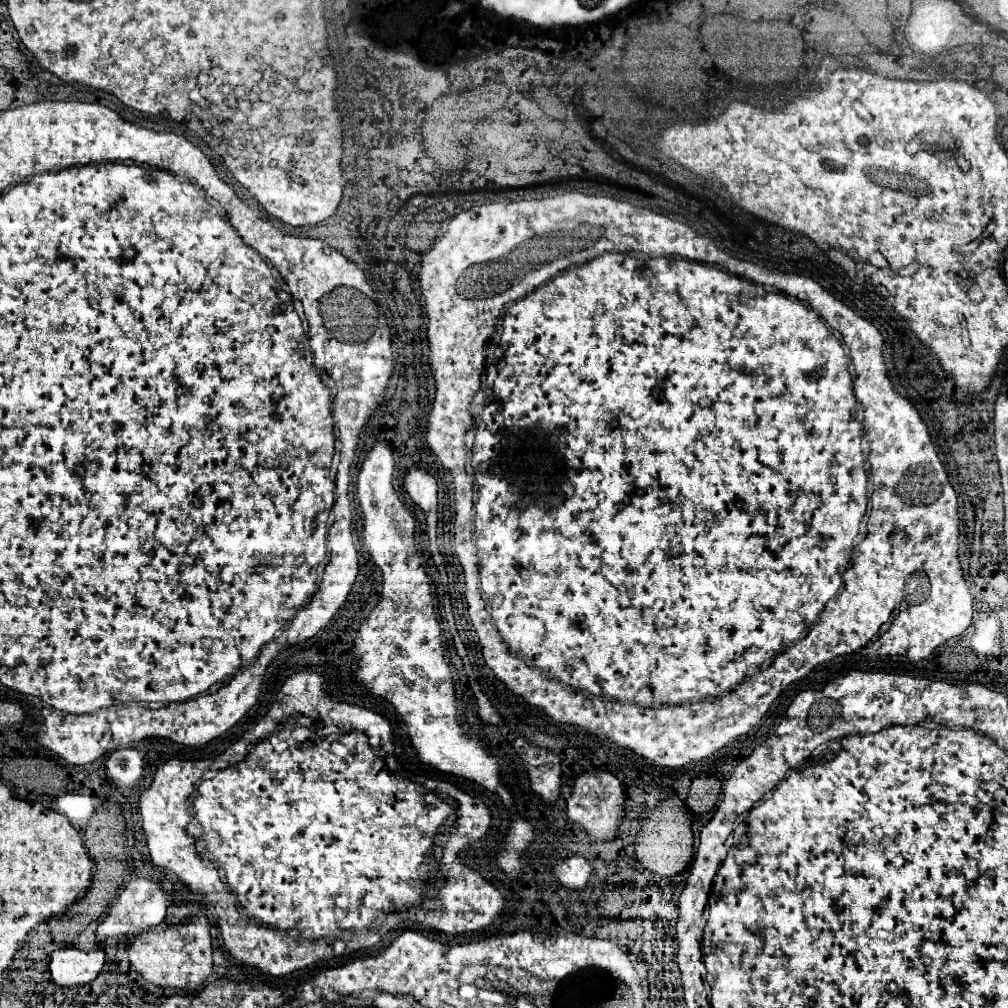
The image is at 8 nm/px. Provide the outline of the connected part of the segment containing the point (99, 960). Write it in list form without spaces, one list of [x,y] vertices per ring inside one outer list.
[[[78,948],[54,950],[50,962],[50,974],[56,986],[68,988],[76,984],[92,982],[104,966],[104,950],[84,952]]]

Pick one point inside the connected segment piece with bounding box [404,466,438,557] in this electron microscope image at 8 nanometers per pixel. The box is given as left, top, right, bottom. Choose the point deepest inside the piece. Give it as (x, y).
(423, 489)

